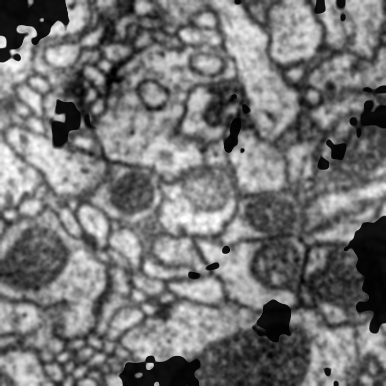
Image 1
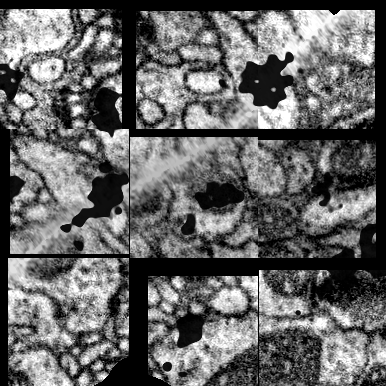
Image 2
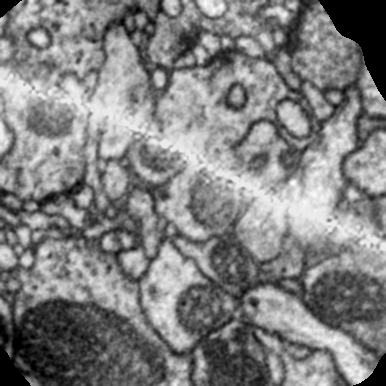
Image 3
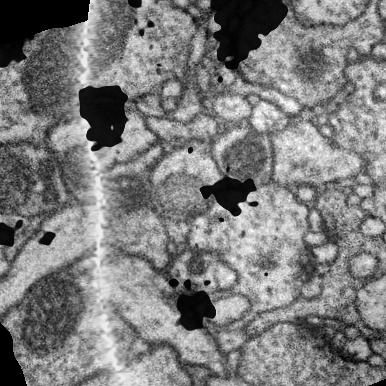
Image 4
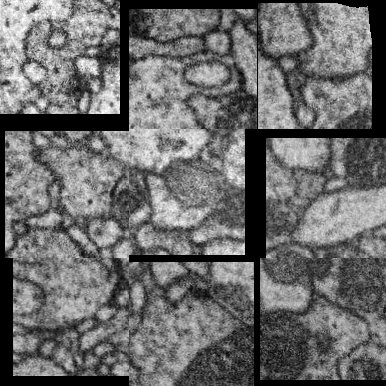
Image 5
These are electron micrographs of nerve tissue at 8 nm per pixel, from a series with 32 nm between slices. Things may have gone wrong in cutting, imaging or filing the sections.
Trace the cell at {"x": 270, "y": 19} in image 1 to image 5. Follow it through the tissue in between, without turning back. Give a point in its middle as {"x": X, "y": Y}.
{"x": 283, "y": 32}

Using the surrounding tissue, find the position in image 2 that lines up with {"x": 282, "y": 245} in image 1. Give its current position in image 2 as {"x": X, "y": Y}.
{"x": 281, "y": 250}

